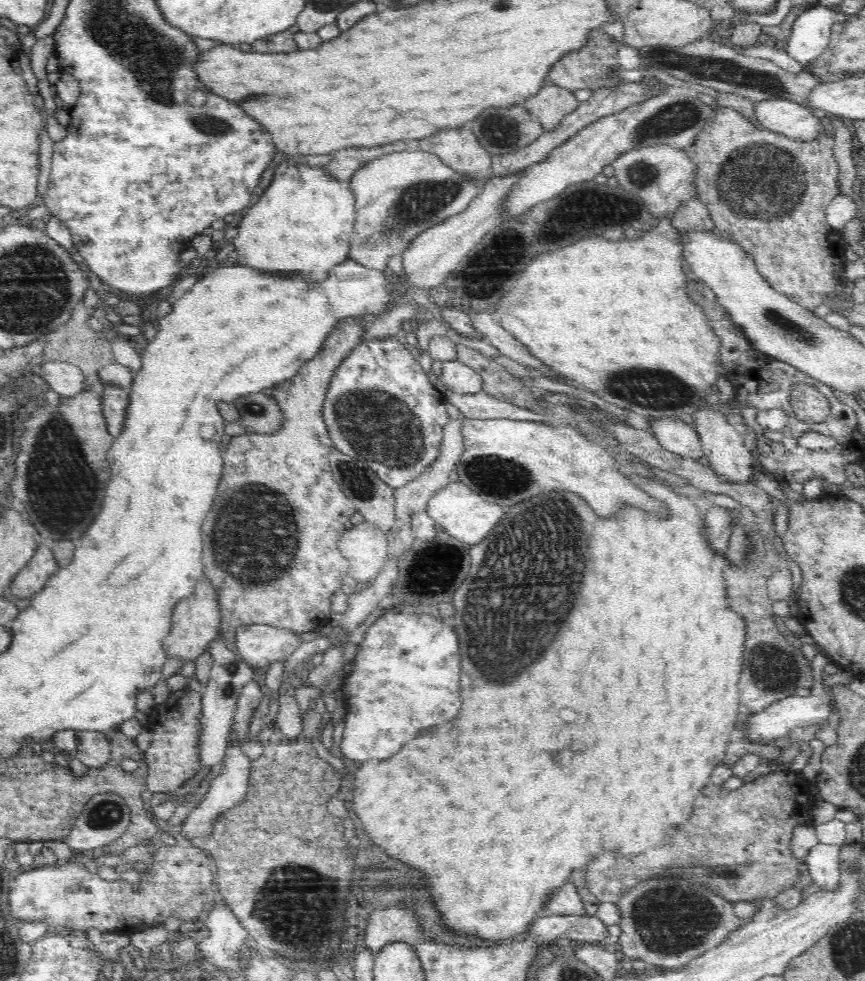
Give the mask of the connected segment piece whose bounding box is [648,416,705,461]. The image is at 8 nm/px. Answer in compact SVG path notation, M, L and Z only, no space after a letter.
M670 416L648 419L652 434L666 450L696 461L704 458L704 449L694 426Z

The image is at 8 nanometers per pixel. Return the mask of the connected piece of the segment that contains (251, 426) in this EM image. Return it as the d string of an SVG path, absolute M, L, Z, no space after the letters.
M263 391L241 396L233 404L240 414L236 424L244 426L250 433L272 434L283 423L282 409Z

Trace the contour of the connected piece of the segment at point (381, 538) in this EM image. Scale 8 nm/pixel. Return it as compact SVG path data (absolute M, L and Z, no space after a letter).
M366 520L346 529L340 535L337 547L349 562L349 576L359 585L365 585L378 576L388 560L386 534Z

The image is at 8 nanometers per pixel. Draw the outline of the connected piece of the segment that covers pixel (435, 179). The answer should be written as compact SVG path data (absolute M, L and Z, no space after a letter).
M407 148L402 152L385 154L371 160L356 174L352 174L347 184L352 195L356 197L356 204L354 204L356 218L354 230L352 230L349 258L374 271L383 271L387 267L389 258L401 255L415 236L450 216L462 212L471 200L481 193L485 185L484 181L474 181L468 175L458 173L454 168L448 167L440 157L419 148Z

